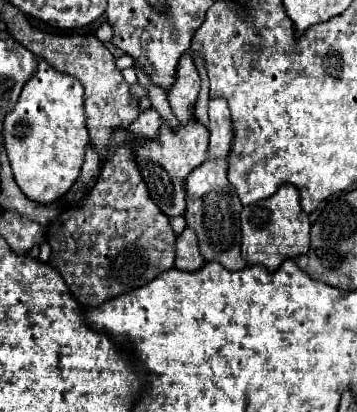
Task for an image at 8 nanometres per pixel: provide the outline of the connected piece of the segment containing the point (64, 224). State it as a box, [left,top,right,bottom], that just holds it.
[47,107,175,305]

